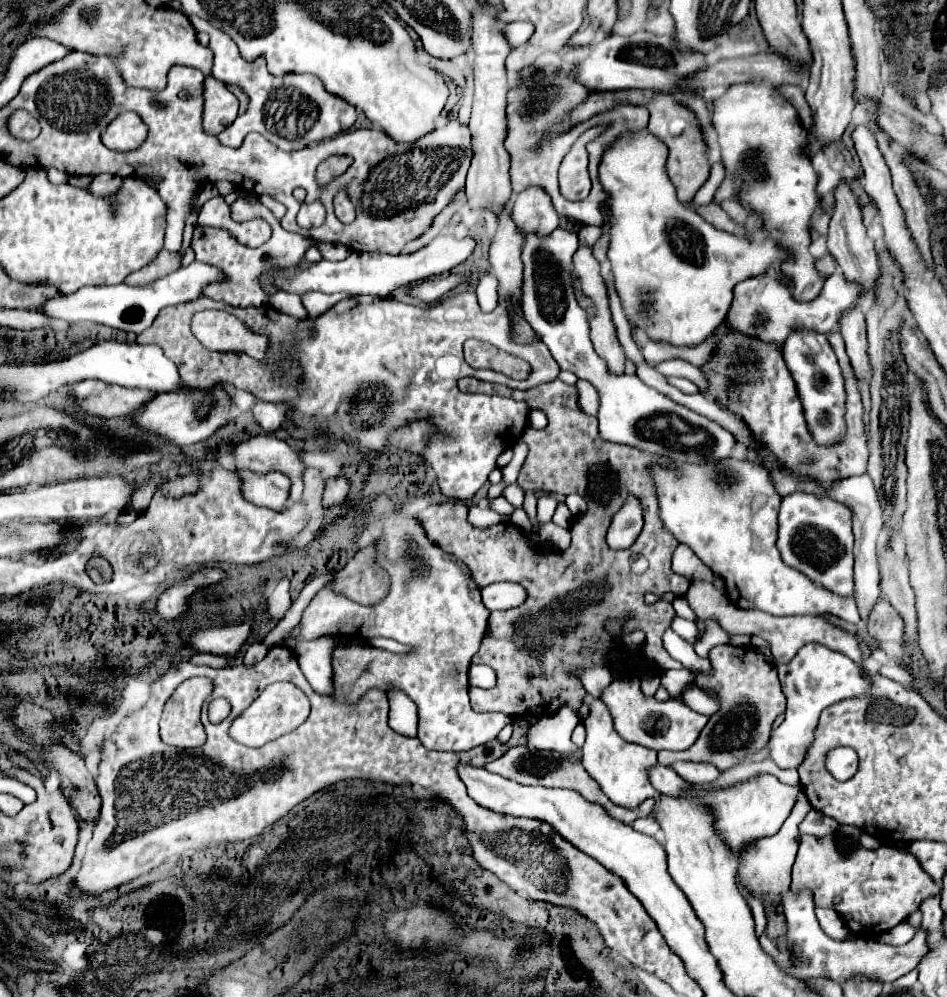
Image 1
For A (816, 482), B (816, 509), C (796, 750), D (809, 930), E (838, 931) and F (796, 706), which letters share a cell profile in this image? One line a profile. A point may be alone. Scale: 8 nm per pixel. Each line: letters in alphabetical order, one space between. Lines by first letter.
A
B
C F
D
E

